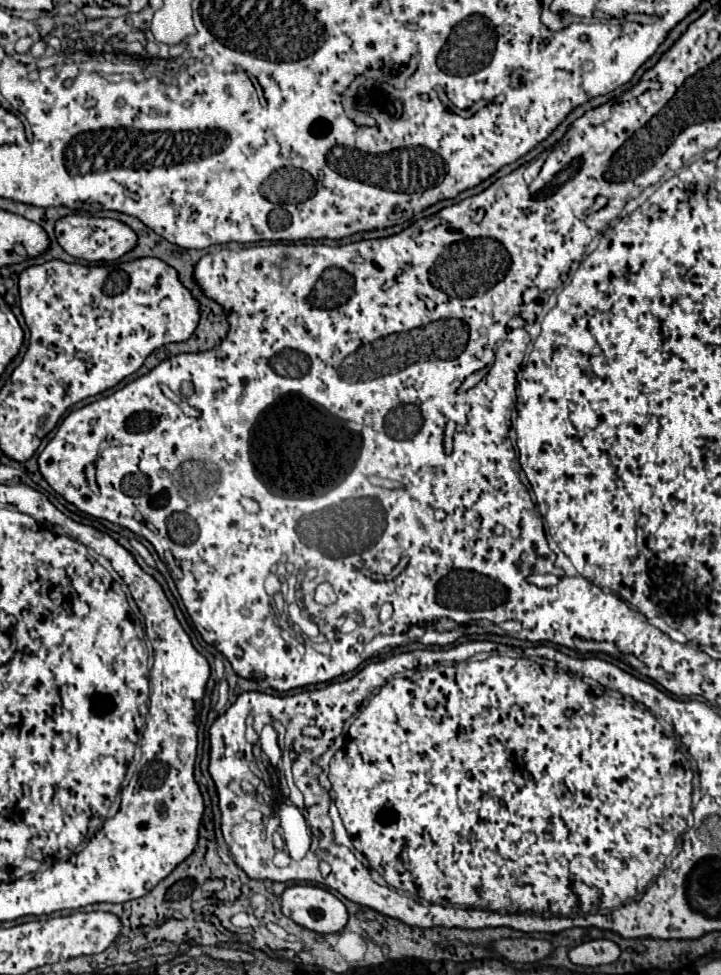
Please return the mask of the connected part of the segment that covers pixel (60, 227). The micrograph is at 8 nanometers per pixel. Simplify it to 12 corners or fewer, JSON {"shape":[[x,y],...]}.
{"shape":[[76,214],[56,222],[70,256],[114,262],[136,248],[136,232],[114,218]]}

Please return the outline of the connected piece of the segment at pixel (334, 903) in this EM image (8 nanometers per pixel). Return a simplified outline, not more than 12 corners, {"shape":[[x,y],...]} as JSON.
{"shape":[[296,884],[282,912],[318,934],[340,932],[346,906],[326,888]]}

